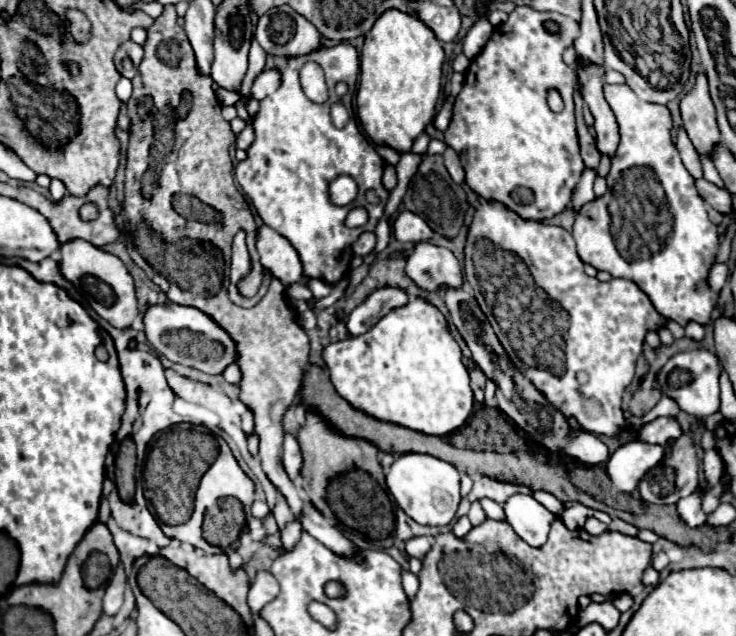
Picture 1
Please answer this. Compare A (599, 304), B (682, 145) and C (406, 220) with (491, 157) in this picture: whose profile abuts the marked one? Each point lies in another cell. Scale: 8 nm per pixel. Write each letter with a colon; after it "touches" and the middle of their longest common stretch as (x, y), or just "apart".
A: touches (511, 210)
B: apart
C: apart

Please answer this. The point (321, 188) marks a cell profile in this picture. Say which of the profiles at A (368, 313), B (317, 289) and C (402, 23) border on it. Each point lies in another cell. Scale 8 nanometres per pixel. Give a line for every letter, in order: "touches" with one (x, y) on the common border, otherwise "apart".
A: apart
B: touches (319, 280)
C: touches (354, 105)

